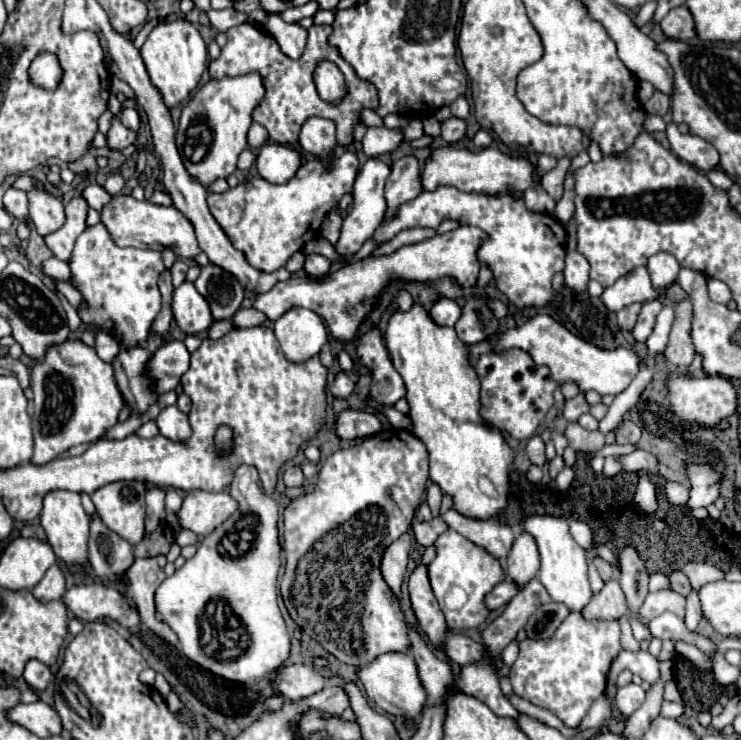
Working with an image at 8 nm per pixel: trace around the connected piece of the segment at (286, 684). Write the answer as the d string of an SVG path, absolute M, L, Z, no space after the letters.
M306 664L284 666L284 668L280 668L278 674L280 674L280 678L276 682L276 688L286 698L292 698L292 700L312 696L326 686L326 678L318 670L314 670L312 666L306 666Z

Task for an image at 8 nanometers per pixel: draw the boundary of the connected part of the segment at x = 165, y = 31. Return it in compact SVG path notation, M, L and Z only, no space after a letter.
M164 20L148 34L144 46L140 48L142 60L150 74L152 86L162 94L166 108L172 110L182 100L190 96L190 92L198 86L202 72L208 64L208 48L202 40L200 32L188 20L176 20L166 24Z

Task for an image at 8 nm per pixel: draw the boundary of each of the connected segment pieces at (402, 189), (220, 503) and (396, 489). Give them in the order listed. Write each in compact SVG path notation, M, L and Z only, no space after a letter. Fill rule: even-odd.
M404 156L392 164L392 172L386 180L386 218L394 218L398 206L416 198L422 192L420 186L420 162L414 156Z
M194 490L188 492L188 496L184 498L178 516L182 528L188 528L198 536L206 536L214 532L222 522L226 522L226 518L230 518L230 514L234 514L236 508L238 502L234 502L234 498L226 490L222 492Z
M384 430L364 438L352 448L334 452L322 466L318 482L310 494L298 496L284 510L284 552L286 568L280 582L280 592L292 620L312 636L324 650L340 662L362 668L380 654L408 652L408 622L402 614L398 596L386 586L380 574L384 550L410 530L410 522L426 490L428 452L422 440L408 430ZM356 516L356 524L346 524Z

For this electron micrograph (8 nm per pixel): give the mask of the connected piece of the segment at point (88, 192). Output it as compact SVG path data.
M98 184L86 186L80 196L82 196L82 198L88 202L88 206L94 208L94 210L100 210L100 208L102 208L104 204L108 204L108 200L110 200L110 194L108 194L102 186L98 186Z

